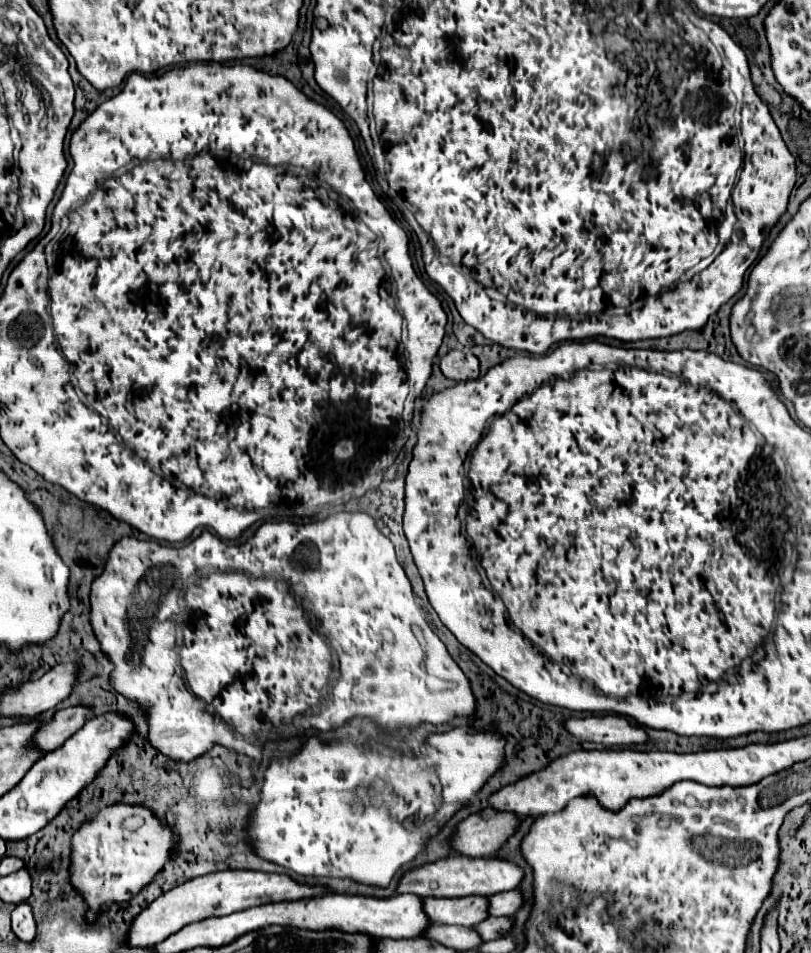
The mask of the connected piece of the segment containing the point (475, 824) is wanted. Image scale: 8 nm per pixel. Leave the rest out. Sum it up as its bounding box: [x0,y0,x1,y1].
[453,807,521,857]

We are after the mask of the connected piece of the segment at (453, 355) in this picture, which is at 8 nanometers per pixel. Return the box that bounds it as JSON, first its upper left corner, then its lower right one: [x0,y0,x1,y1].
[441,351,481,381]

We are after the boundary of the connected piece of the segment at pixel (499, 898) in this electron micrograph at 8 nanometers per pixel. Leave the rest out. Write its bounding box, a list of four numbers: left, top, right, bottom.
[489,889,523,915]

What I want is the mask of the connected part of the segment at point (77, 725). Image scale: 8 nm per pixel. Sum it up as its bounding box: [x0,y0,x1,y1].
[35,705,93,751]

